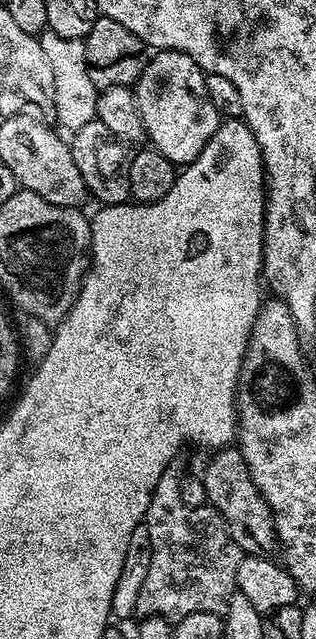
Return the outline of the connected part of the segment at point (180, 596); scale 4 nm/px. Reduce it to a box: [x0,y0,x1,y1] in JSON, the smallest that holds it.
[137,466,244,618]

